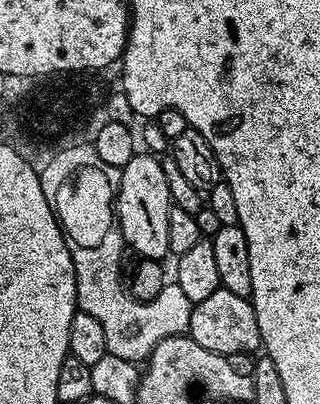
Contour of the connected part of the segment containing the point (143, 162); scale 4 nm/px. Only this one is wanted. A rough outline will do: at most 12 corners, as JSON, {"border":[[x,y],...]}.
{"border":[[157,155],[119,171],[114,205],[133,255],[169,257],[170,184]]}

